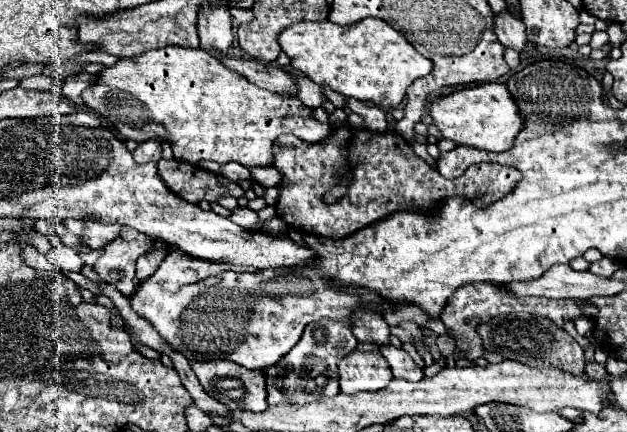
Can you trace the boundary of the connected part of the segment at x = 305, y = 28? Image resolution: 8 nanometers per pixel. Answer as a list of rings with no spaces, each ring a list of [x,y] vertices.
[[[366,17],[350,27],[340,27],[330,21],[302,21],[286,27],[278,43],[292,59],[292,67],[308,75],[314,83],[328,85],[344,97],[358,101],[374,101],[380,107],[402,103],[408,85],[432,71],[434,63],[418,53],[402,33],[376,17]]]

